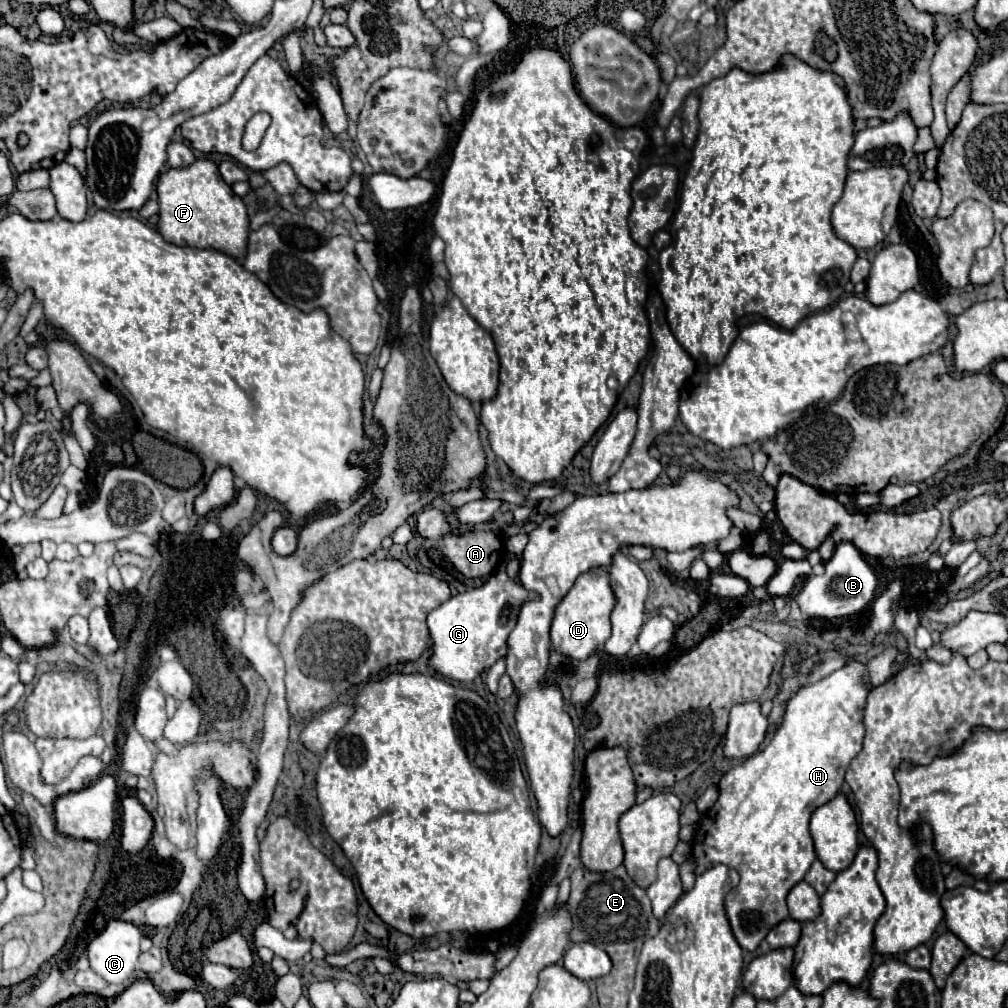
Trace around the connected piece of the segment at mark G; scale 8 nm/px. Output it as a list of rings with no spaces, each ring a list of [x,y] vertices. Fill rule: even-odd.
[[[504,568],[492,574],[480,588],[470,588],[464,594],[452,596],[428,614],[428,628],[432,638],[430,666],[446,678],[458,682],[472,682],[478,674],[490,668],[498,658],[508,654],[508,634],[516,626],[516,618],[524,602],[536,600],[538,594],[524,590],[522,584],[512,580]]]

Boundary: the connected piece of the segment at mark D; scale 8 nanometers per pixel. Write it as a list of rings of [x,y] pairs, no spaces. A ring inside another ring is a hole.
[[[592,568],[578,576],[570,592],[556,606],[554,620],[550,626],[550,642],[558,654],[586,660],[592,656],[598,646],[610,638],[610,612],[614,610],[616,598],[610,588],[610,578],[604,568]]]

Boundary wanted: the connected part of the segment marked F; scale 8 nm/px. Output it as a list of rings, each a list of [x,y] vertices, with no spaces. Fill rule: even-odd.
[[[196,160],[188,168],[170,168],[156,186],[160,204],[158,232],[176,246],[214,248],[232,258],[244,258],[248,252],[250,220],[240,196],[224,182],[212,160]]]

